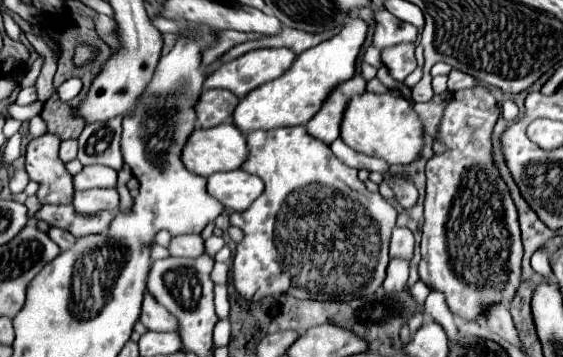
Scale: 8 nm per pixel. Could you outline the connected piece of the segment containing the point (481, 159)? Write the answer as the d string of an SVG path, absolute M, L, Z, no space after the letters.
M477 83L471 89L463 89L453 93L449 107L445 109L445 119L441 121L441 133L439 139L447 145L447 151L443 155L435 155L427 161L427 195L425 195L425 223L423 223L423 239L421 239L421 265L419 265L419 275L421 281L425 281L429 285L429 289L437 289L443 291L443 295L447 295L447 305L449 309L463 317L463 319L477 319L483 313L483 307L489 303L497 303L503 299L511 299L513 291L517 291L517 283L521 283L521 257L523 257L523 245L521 245L521 229L519 229L519 221L517 221L517 207L511 199L511 191L505 185L505 181L501 179L495 163L493 163L493 141L491 141L491 133L493 127L497 123L499 117L499 105L495 101L495 97L491 95L491 91L487 87L483 87L481 83Z

